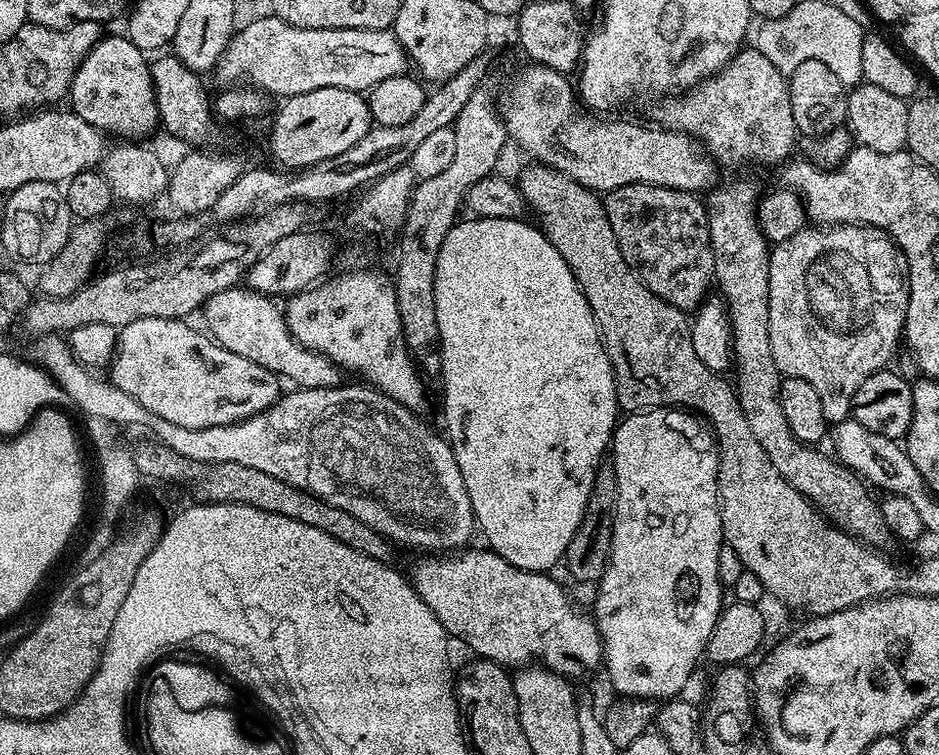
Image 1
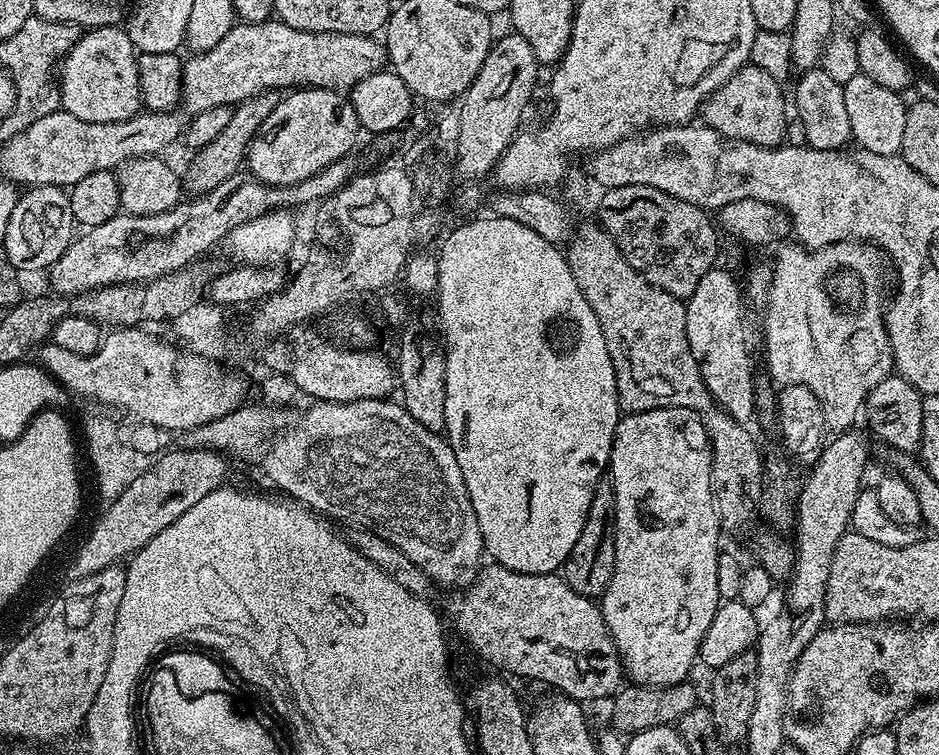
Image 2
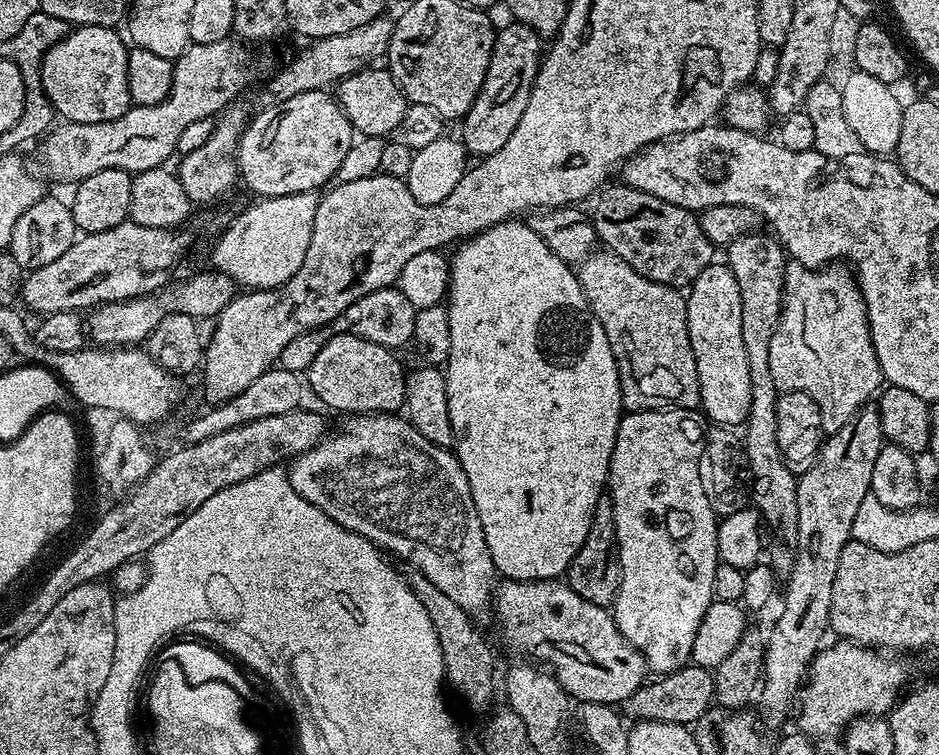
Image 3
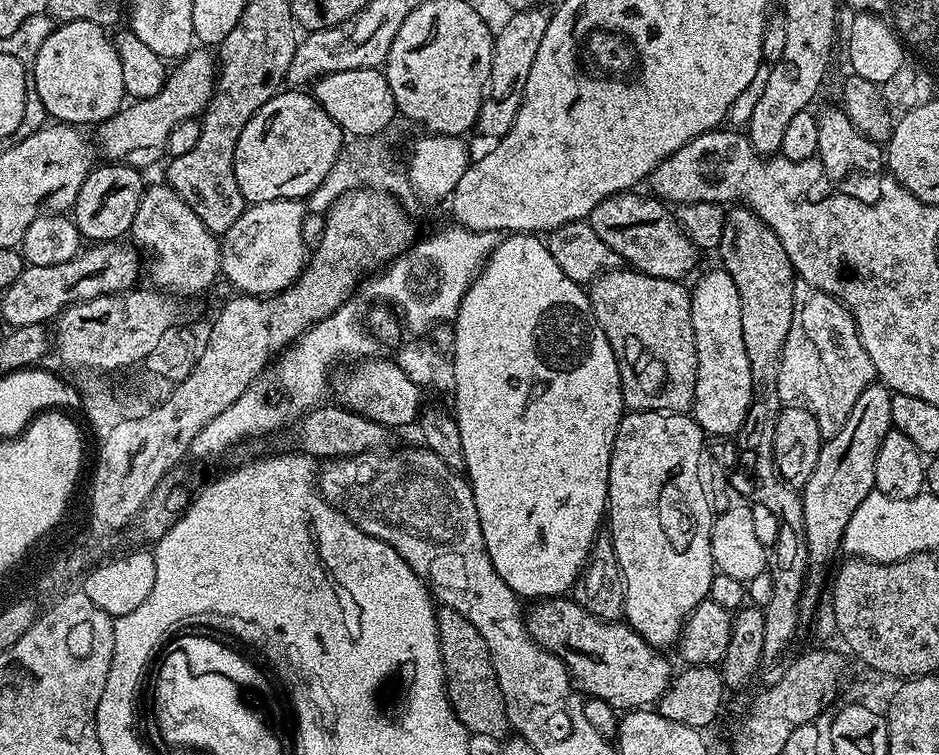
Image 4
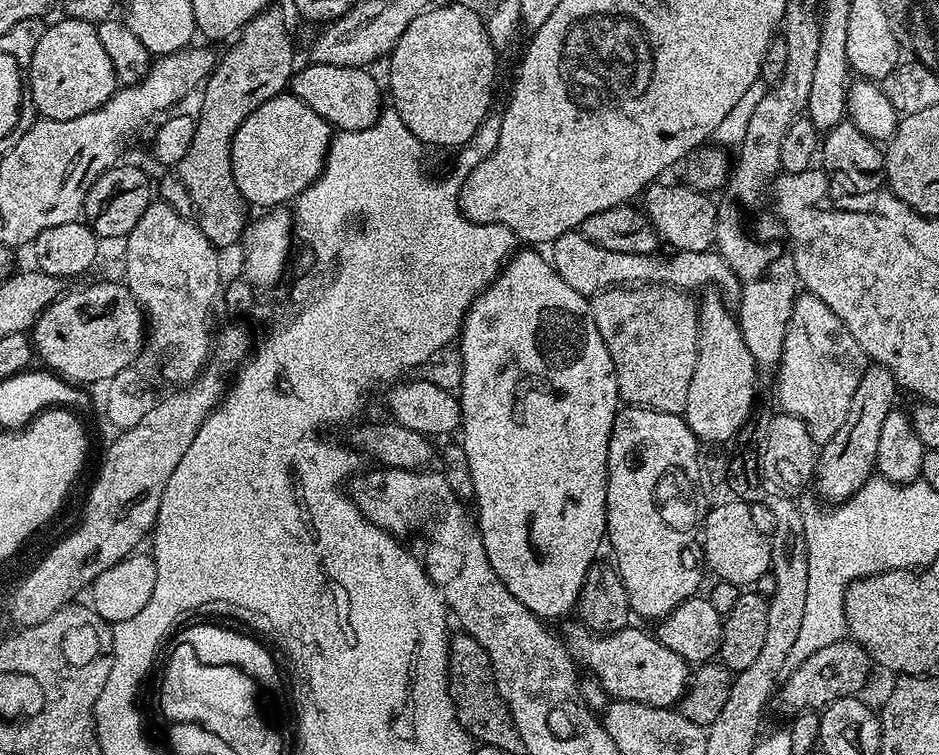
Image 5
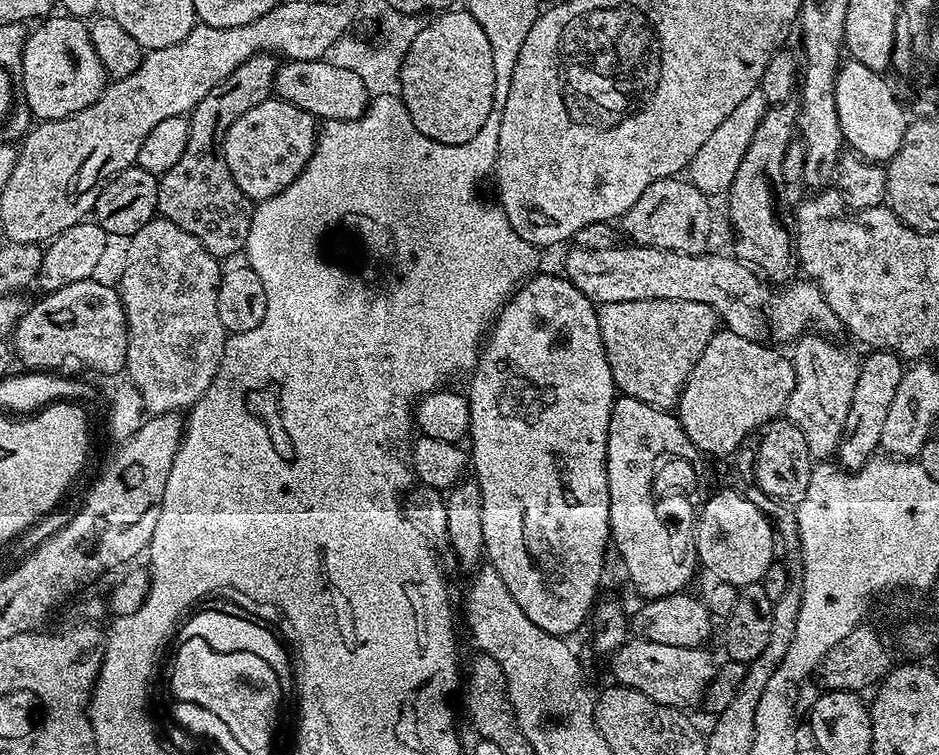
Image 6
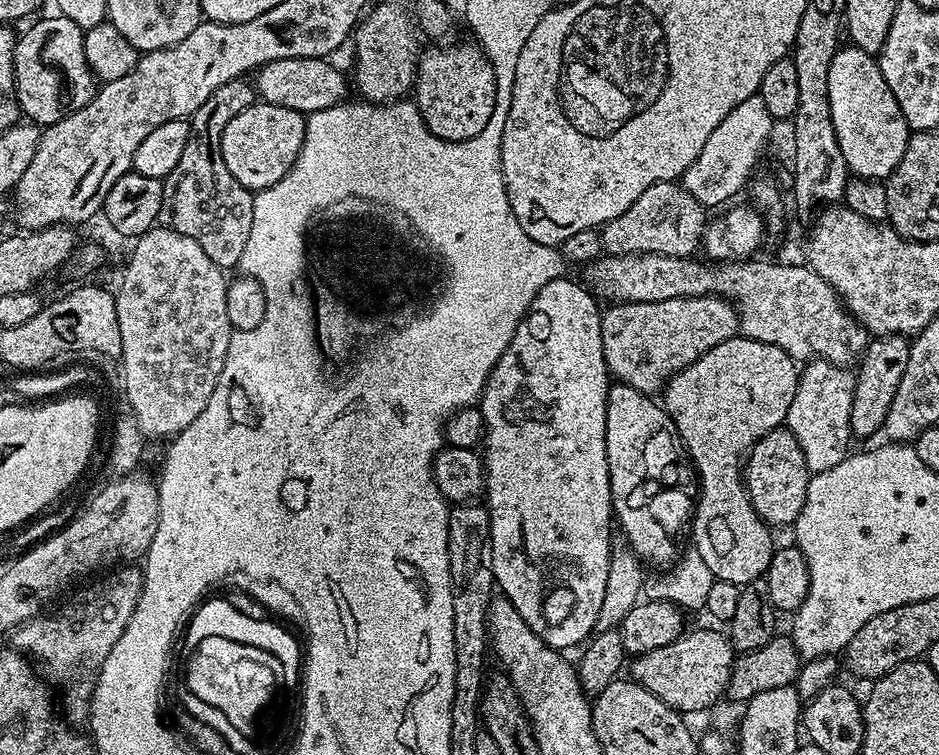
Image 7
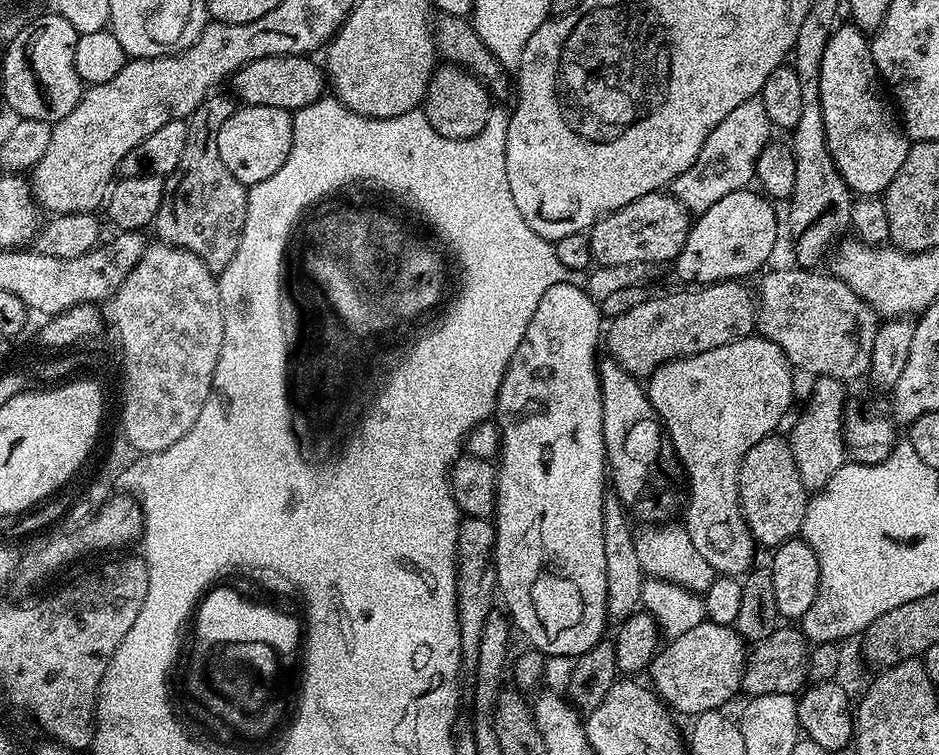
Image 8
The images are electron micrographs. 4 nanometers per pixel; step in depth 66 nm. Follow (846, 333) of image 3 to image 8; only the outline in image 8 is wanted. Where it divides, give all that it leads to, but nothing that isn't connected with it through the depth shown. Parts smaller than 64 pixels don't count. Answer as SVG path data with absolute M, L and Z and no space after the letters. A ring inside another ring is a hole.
M817 376L811 381L812 393L808 396L808 405L800 412L796 425L792 428L790 443L798 474L805 488L819 490L838 474L846 462L846 445L844 439L844 404L845 385L829 376Z

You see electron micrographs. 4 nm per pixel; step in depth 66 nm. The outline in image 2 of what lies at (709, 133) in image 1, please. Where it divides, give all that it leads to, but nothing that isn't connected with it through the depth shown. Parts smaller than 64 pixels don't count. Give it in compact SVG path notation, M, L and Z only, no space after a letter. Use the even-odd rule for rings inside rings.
M751 62L739 68L714 94L710 94L702 109L703 123L722 134L727 140L741 140L763 148L774 148L785 143L790 108L784 105L781 81Z

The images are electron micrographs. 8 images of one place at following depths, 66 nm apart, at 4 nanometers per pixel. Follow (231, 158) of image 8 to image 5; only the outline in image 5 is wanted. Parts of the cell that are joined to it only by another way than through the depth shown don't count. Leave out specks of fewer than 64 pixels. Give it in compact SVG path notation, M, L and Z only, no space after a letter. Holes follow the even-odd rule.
M281 94L262 102L232 139L232 173L238 190L249 205L271 210L301 196L320 176L334 129L314 114L306 102L291 94Z

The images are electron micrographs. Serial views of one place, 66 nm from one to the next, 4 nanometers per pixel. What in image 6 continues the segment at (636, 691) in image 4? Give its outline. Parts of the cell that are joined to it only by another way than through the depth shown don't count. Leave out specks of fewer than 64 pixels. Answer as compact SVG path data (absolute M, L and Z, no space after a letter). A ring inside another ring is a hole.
M630 638L619 652L611 653L612 676L617 685L646 694L654 702L667 708L688 710L691 704L700 704L705 699L708 684L714 673L712 656L707 647L662 646L662 642L650 642Z

